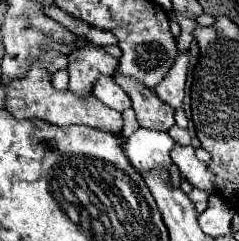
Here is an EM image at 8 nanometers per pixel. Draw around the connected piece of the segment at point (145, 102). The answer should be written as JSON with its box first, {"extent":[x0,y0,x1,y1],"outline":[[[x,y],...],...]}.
{"extent":[113,72,175,132],"outline":[[[115,72],[113,74],[115,84],[119,84],[129,98],[133,100],[133,110],[137,114],[137,122],[141,128],[149,128],[149,130],[163,130],[167,132],[175,120],[173,120],[173,108],[169,104],[165,104],[155,90],[149,90],[147,86],[143,86],[139,80],[133,78],[125,78],[123,74]]]}

